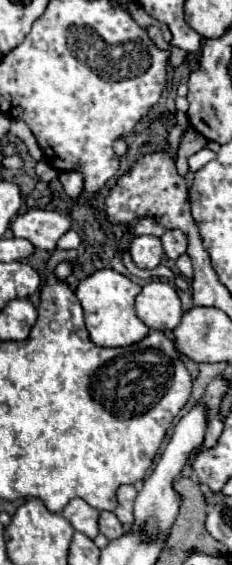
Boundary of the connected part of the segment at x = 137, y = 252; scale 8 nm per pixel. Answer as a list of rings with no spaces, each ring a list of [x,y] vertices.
[[[153,235],[135,237],[131,241],[129,255],[131,255],[131,259],[137,267],[155,269],[161,263],[161,257],[163,257],[163,245],[161,245],[159,237],[153,237]]]

